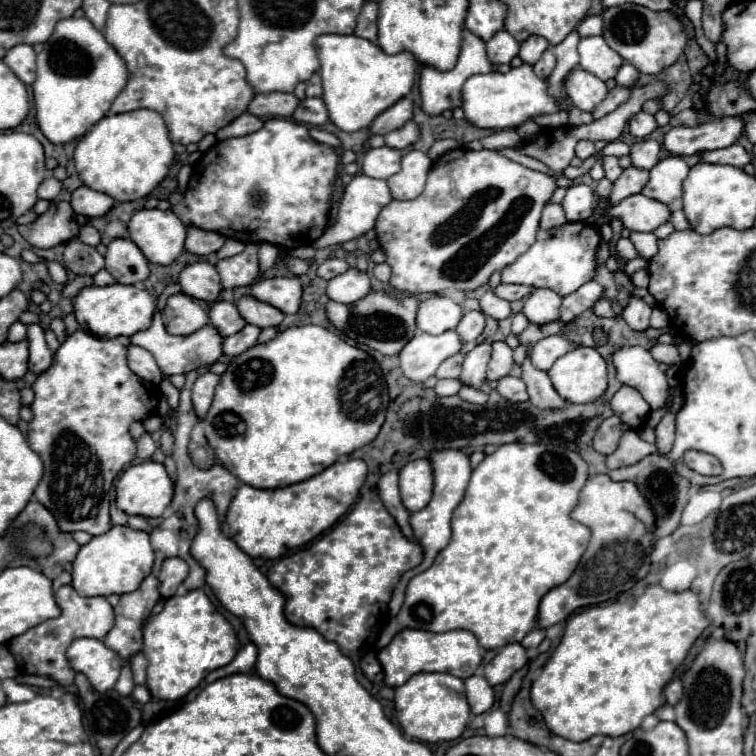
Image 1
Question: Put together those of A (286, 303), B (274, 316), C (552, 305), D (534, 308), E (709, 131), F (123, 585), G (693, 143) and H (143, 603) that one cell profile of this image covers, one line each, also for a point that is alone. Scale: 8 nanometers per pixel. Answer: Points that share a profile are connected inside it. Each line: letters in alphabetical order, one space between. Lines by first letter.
A
B
C D
E G
F
H

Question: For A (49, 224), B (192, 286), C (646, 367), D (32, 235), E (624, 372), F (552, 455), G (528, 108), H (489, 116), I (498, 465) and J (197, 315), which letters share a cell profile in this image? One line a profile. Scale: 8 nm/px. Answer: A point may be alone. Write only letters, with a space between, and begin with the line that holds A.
A D
B
C E
F I
G H
J

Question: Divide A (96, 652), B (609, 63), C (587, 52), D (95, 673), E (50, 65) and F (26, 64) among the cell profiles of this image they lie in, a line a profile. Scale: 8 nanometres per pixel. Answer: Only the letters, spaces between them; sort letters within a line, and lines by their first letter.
A D
B C
E
F

